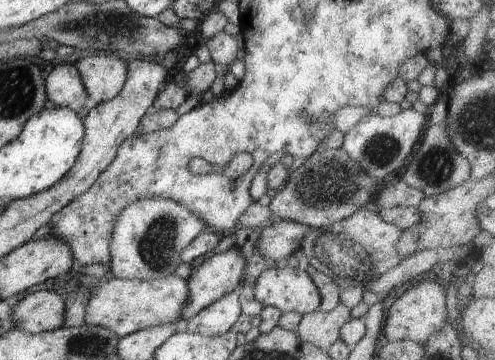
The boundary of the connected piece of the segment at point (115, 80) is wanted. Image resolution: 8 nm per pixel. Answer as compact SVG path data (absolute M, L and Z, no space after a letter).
M89 54L76 62L89 100L96 104L115 98L122 91L127 78L127 65L119 55Z

